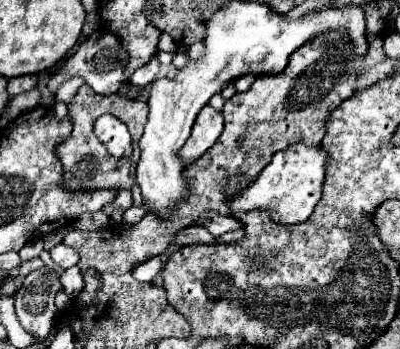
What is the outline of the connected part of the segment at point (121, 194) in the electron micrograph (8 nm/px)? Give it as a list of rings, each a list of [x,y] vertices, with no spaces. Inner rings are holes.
[[[119,189],[117,195],[115,195],[115,199],[113,199],[113,203],[109,203],[109,205],[103,209],[103,213],[111,215],[115,209],[129,209],[131,203],[133,203],[131,191],[129,191],[129,189]]]

